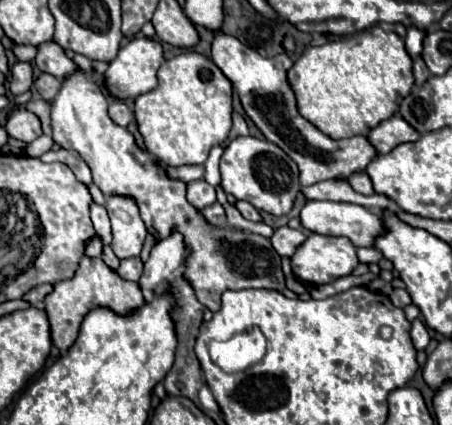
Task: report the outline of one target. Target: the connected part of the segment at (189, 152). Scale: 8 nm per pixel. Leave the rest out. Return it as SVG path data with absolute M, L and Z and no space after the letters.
M185 51L161 63L157 89L135 99L135 121L151 155L169 167L201 165L209 149L221 145L231 129L231 81L201 53Z

